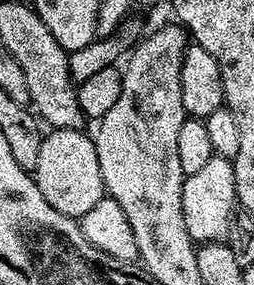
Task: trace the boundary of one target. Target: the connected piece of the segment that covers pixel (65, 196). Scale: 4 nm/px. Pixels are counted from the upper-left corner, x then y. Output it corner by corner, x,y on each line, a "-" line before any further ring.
52,129
50,133
41,144
41,156
37,156
33,177
37,188
41,188
41,196
45,196
57,212
78,220
93,208
93,204
97,204
97,200
105,197
95,143
88,135
86,138
83,130

